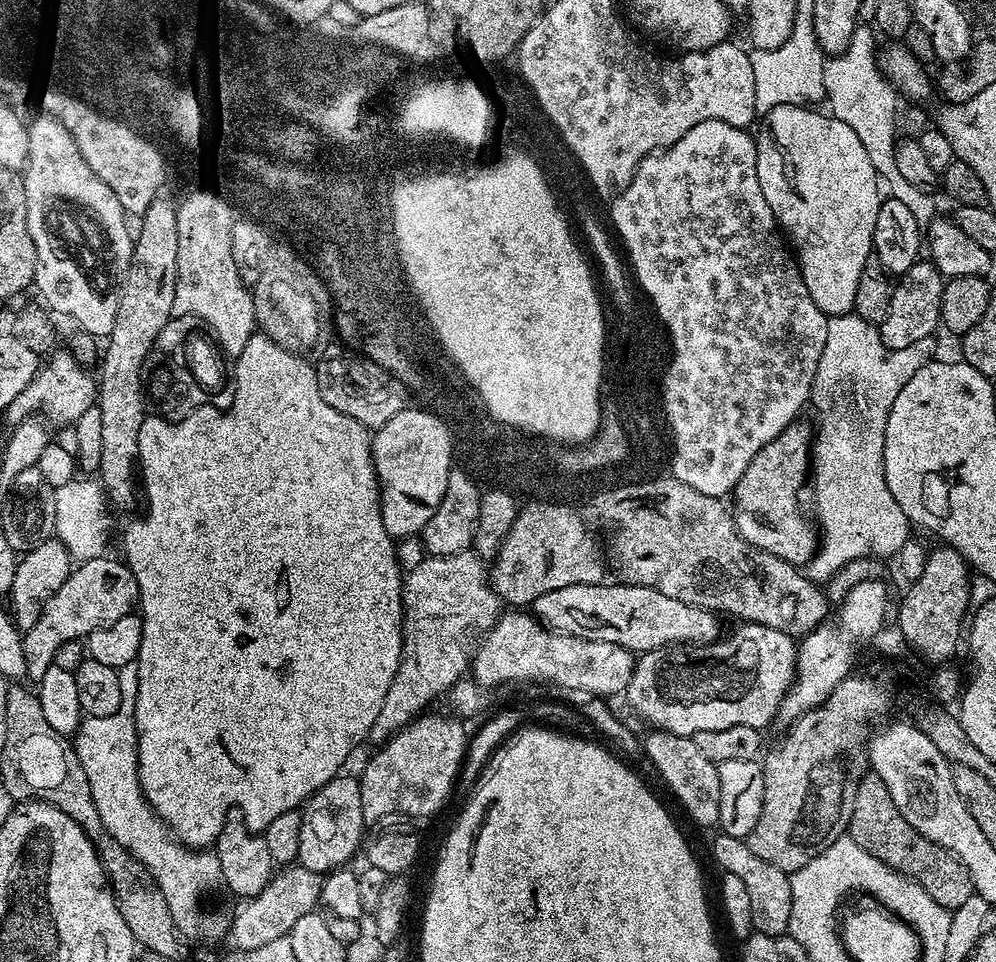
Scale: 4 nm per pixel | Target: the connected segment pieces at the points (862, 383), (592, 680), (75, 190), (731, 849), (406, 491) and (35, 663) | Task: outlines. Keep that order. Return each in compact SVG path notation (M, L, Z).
M856 311L828 317L826 346L818 358L810 397L817 416L810 453L810 488L812 484L818 547L806 565L808 579L828 582L855 560L895 557L910 538L910 522L886 486L884 431L898 390L933 359L934 341L927 336L906 350L894 350L882 342L879 327Z
M524 610L505 611L485 640L488 641L475 649L470 660L471 679L484 690L500 688L503 684L524 684L527 680L545 680L588 696L616 696L632 680L634 656L627 648L551 632Z
M40 114L36 121L28 124L28 137L30 154L22 169L22 179L26 190L26 226L36 251L35 287L44 288L43 299L53 313L73 316L89 336L106 338L114 330L114 318L118 318L120 287L132 257L134 242L126 234L125 210L114 190L86 166L86 158L82 158L62 121L51 114Z
M716 834L712 840L712 860L720 867L721 873L734 874L734 878L740 879L746 885L750 898L753 929L767 936L785 935L790 922L790 906L792 905L791 875L778 866L770 866L770 862L762 862L762 858L758 858L758 854L750 850L747 839L739 840L723 834Z
M415 406L406 407L394 414L394 418L386 422L386 426L375 429L372 436L372 461L376 467L376 476L380 480L382 522L393 538L415 537L423 533L430 518L434 518L450 482L454 467L454 432L435 411L427 411L423 412Z
M105 554L77 563L66 582L62 582L46 602L38 622L23 633L22 654L26 654L26 677L29 681L38 682L42 674L50 670L54 654L58 654L62 642L80 640L95 628L110 626L110 622L118 622L118 618L133 615L140 599L140 587L127 563L120 558L111 560L110 556Z

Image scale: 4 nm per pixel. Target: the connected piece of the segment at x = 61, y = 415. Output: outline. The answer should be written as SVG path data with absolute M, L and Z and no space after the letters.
M53 351L47 357L38 375L32 379L32 389L18 394L15 406L7 409L6 416L9 416L12 422L19 422L26 416L26 412L20 408L33 408L31 411L43 417L49 425L75 425L76 420L86 414L86 410L94 407L98 391L97 377L93 373L91 376L89 369L81 364L71 351L60 351Z

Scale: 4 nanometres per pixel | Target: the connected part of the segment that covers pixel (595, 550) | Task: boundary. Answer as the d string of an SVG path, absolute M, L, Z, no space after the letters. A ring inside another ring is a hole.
M539 502L528 504L519 509L516 521L510 534L502 542L500 551L490 568L490 583L496 595L508 606L530 606L542 594L550 594L550 590L562 590L575 584L605 583L606 556L602 544L596 541L594 533L578 513L564 502Z

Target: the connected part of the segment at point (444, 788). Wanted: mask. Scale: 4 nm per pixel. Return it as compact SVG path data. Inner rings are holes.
M428 714L417 717L407 728L396 733L374 755L360 773L362 816L372 826L392 814L412 818L434 815L448 800L457 783L469 746L469 735L461 719Z

